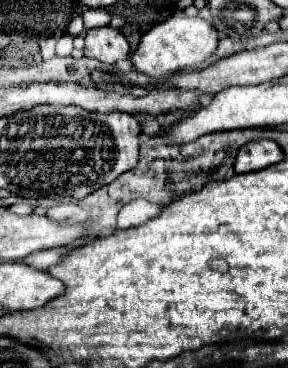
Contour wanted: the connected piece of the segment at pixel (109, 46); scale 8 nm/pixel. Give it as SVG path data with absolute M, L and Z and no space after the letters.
M104 26L87 30L83 54L97 58L105 64L115 64L119 58L129 56L130 46L120 29Z

